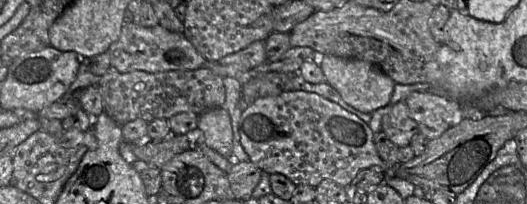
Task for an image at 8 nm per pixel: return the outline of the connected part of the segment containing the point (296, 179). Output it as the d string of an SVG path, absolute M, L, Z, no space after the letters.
M287 91L277 96L256 99L242 112L239 135L250 162L268 174L279 173L286 176L296 186L302 184L316 188L321 181L331 180L348 188L363 169L379 167L392 174L393 167L396 167L388 165L379 156L374 143L374 133L367 123L316 93Z

